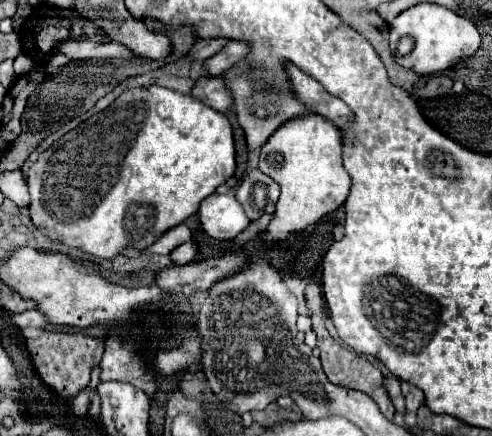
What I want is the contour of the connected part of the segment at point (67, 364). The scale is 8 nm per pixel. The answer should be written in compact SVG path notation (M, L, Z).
M24 328L22 336L26 340L26 348L36 374L64 400L74 398L82 388L88 386L90 372L100 364L104 354L104 340L92 338L84 332L50 332L42 328Z

